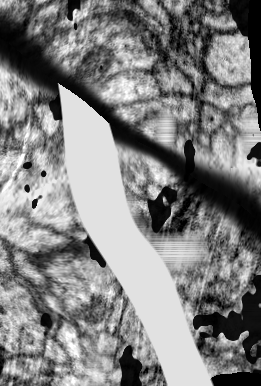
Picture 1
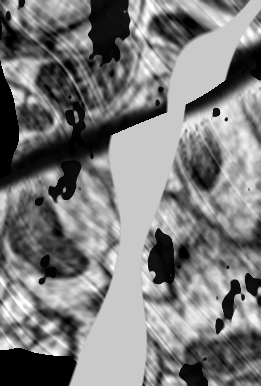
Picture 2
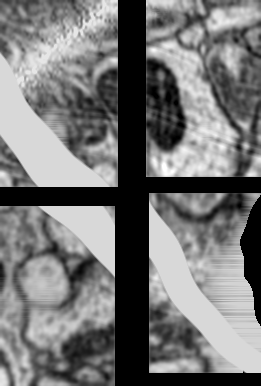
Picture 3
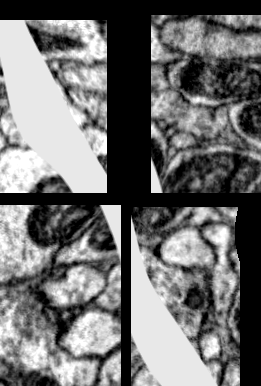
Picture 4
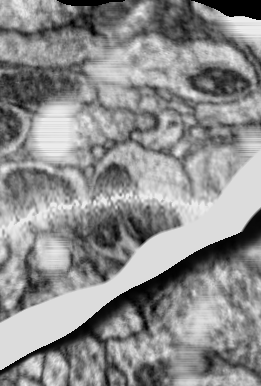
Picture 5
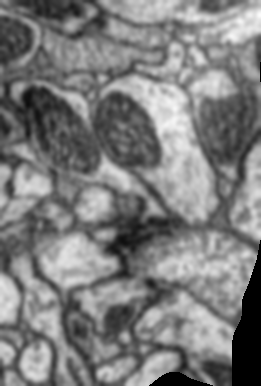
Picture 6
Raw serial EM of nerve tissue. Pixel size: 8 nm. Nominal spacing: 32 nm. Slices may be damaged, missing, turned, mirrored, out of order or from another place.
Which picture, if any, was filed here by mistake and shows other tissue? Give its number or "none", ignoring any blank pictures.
1

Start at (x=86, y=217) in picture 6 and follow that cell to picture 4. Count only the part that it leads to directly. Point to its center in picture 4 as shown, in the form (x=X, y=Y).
(x=80, y=283)

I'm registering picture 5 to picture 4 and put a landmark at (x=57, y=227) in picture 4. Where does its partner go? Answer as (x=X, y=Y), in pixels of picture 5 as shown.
(x=152, y=228)

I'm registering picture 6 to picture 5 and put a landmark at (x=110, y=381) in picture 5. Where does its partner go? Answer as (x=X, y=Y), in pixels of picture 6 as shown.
(x=73, y=329)

